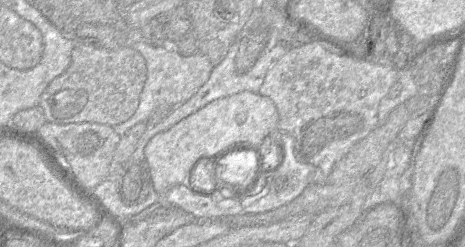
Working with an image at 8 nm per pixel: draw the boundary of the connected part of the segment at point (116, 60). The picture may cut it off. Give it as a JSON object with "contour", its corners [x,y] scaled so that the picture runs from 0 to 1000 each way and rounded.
{"contour":[[[161,178],[151,263],[105,336],[86,393],[82,429],[101,494],[129,506],[196,494],[243,514],[273,490],[290,457],[312,328],[314,251],[308,227],[282,190],[219,194]]]}

